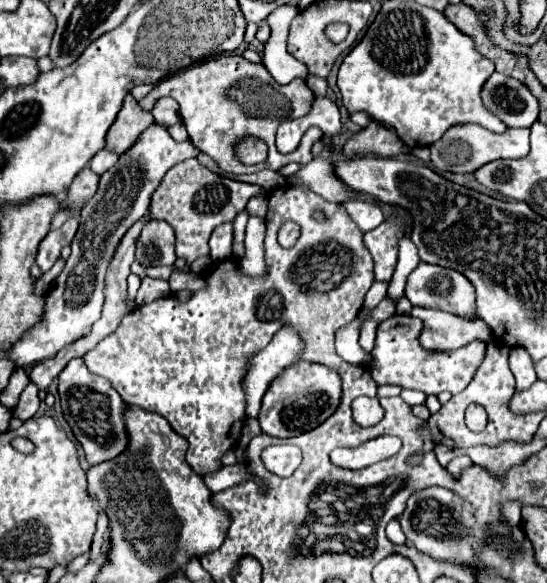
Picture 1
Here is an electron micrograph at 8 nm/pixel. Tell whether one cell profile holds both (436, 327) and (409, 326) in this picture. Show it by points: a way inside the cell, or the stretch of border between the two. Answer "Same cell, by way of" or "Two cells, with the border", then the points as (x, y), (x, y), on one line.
Two cells, with the border (410, 315), (422, 321), (422, 332), (418, 339), (421, 348), (428, 351), (453, 351), (477, 340), (487, 343)

